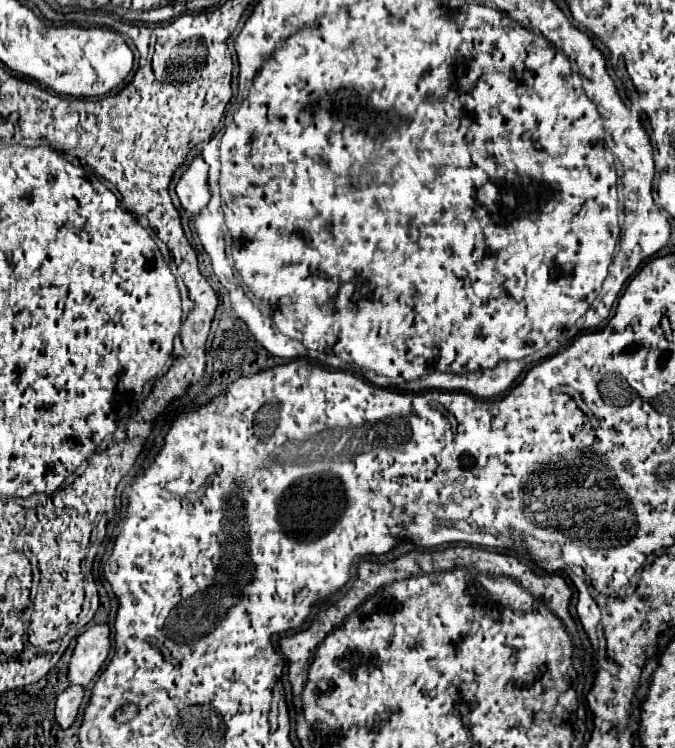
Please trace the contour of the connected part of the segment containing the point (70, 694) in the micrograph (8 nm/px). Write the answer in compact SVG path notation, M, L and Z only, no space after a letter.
M68 686L56 700L56 722L62 730L72 726L84 698L84 688Z

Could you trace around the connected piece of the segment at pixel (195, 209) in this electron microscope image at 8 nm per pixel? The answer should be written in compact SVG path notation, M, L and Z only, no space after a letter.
M198 156L188 170L182 174L178 186L176 186L176 194L180 198L180 206L188 212L188 214L198 214L210 200L210 192L208 192L208 166L202 160L202 156Z

